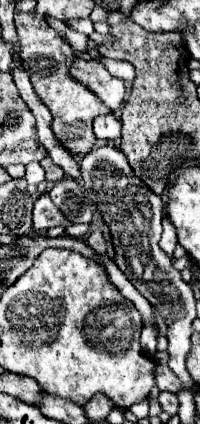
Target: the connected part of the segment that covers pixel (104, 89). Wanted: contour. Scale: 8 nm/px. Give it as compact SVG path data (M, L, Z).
M76 58L70 72L72 76L76 76L76 80L82 80L82 84L88 84L88 88L92 88L92 92L96 92L108 108L118 110L122 106L126 96L126 82L112 76L102 62L98 60L86 62L82 58Z

